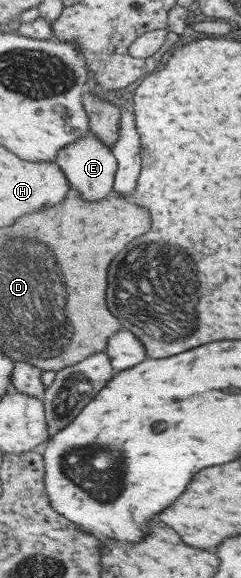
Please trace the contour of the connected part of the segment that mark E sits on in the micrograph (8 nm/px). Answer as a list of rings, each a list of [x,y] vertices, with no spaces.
[[[90,132],[87,138],[63,148],[57,163],[65,171],[67,179],[71,181],[71,190],[77,191],[83,200],[101,201],[113,191],[118,160],[114,157],[114,151],[105,146],[94,133]]]

